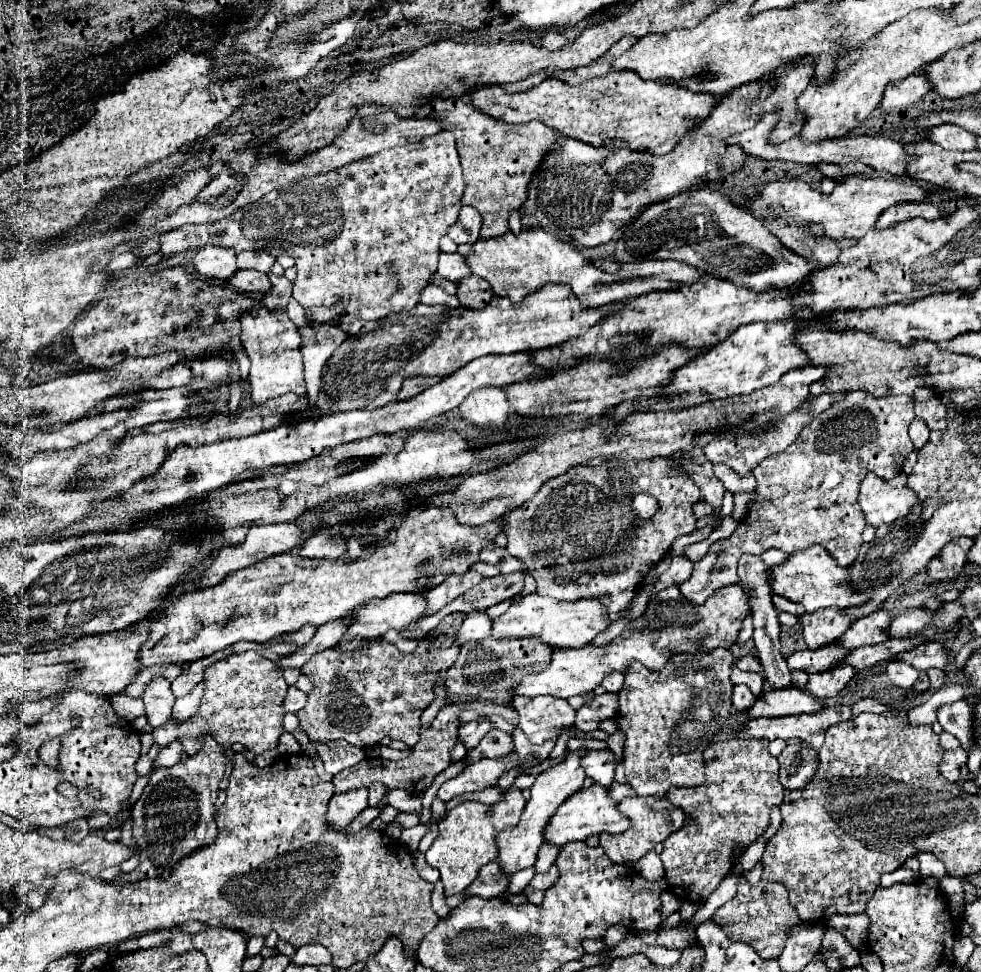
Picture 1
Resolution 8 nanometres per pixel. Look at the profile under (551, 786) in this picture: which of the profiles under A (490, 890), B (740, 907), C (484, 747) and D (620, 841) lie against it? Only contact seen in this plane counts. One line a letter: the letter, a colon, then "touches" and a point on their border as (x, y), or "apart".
A: touches (500, 870)
B: apart
C: apart
D: apart

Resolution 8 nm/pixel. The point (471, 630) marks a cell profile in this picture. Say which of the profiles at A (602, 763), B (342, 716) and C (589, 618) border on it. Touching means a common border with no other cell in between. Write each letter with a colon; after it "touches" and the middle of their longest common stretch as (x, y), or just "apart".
A: apart
B: touches (457, 632)
C: touches (491, 628)

